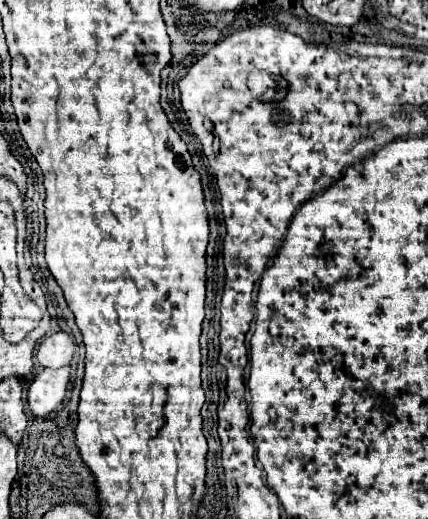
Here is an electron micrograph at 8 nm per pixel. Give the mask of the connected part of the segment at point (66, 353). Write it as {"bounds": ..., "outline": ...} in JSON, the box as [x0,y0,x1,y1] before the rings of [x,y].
{"bounds":[37,331,75,369],"outline":[[[59,331],[59,333],[45,337],[37,349],[39,365],[51,367],[51,369],[69,365],[73,355],[75,355],[75,343],[65,331]]]}

